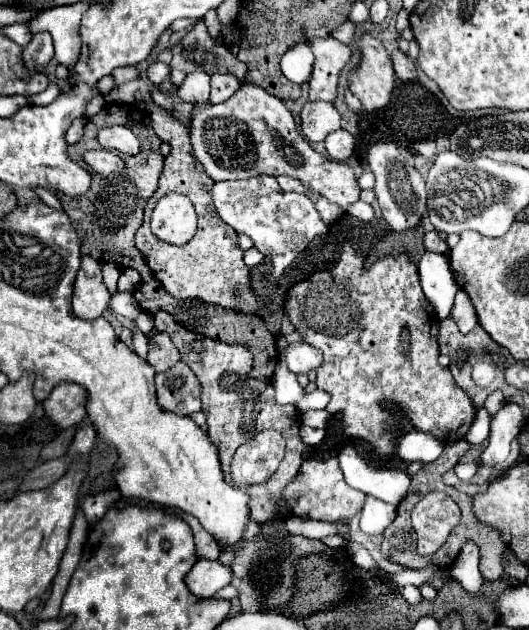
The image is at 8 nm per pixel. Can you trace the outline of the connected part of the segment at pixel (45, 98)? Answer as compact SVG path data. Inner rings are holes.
M50 83L43 92L29 96L28 102L34 105L45 106L55 100L60 94L61 91L58 86L55 83Z

